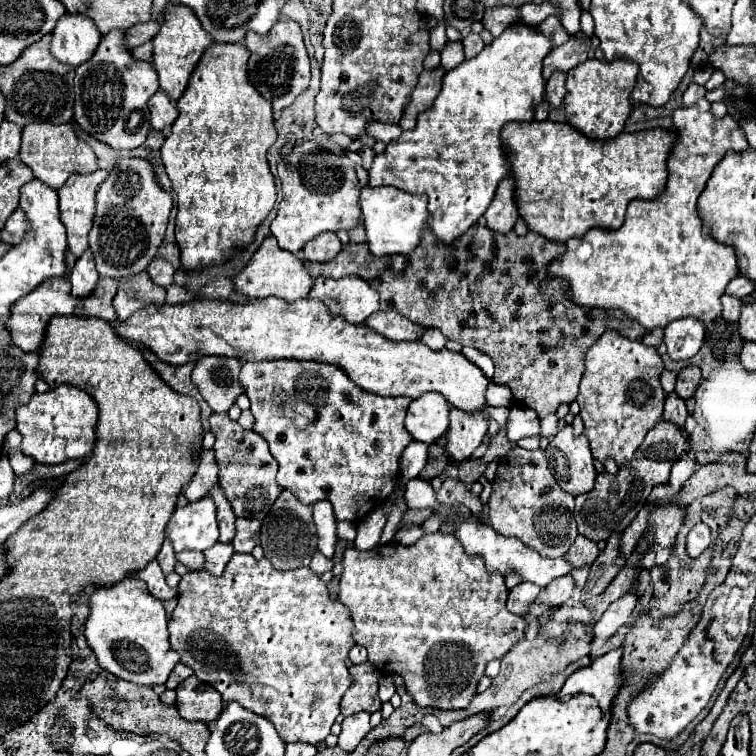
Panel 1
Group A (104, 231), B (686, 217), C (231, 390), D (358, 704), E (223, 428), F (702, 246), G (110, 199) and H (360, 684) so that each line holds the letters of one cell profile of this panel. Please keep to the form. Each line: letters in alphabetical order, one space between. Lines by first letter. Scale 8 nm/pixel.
A G
B F
C
D H
E

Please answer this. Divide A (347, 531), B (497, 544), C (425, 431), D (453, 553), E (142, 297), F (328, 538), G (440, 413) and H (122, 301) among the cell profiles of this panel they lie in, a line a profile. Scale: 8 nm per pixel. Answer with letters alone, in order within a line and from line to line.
A
B
C G
D
E H
F

